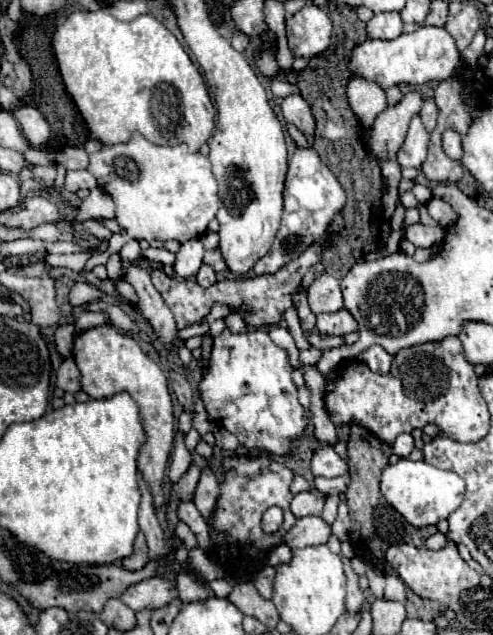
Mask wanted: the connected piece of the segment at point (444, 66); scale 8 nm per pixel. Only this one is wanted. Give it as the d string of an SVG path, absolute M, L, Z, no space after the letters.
M421 27L413 33L401 33L397 39L379 41L367 39L357 45L349 59L349 73L355 77L363 77L367 81L375 81L381 89L389 89L393 85L421 85L427 81L445 81L455 77L459 67L459 51L455 47L453 37L443 27Z

